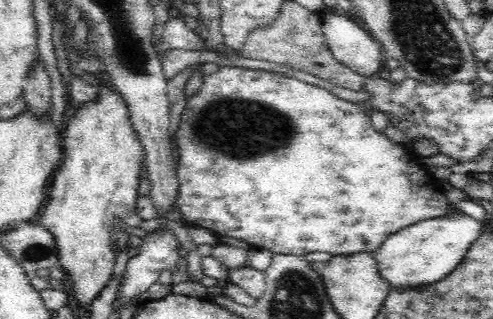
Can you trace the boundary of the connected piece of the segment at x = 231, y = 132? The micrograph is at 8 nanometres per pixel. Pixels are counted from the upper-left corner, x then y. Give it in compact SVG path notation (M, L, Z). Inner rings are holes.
M221 66L216 72L205 77L199 91L188 99L187 107L182 113L181 123L174 137L173 145L179 152L176 169L179 195L174 201L176 217L179 217L190 228L205 228L219 237L235 237L235 239L246 240L252 247L269 249L274 254L304 255L313 253L313 251L325 251L333 256L338 256L369 253L369 251L377 251L391 234L409 227L409 225L460 213L455 205L447 200L446 195L440 191L440 183L430 175L428 168L422 165L421 159L413 149L410 149L408 145L395 144L383 132L373 128L371 113L351 101L338 97L327 89L274 72ZM269 149L275 149L275 155L269 153L265 157L259 157L261 151L269 151Z

